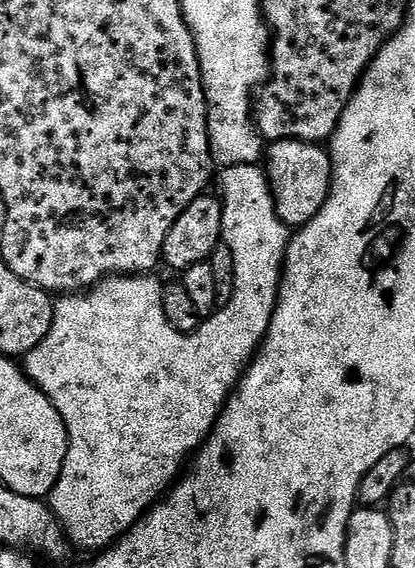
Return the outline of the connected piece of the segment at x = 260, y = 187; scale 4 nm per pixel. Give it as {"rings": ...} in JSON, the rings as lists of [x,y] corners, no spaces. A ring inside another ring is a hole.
{"rings":[[[232,165],[221,169],[220,191],[222,200],[222,242],[233,254],[233,266],[236,268],[236,284],[234,285],[233,300],[230,305],[232,322],[222,323],[220,332],[195,331],[192,334],[181,334],[172,328],[168,316],[162,307],[162,296],[164,293],[163,283],[158,283],[150,274],[135,274],[133,276],[115,276],[91,286],[85,292],[68,294],[59,297],[54,303],[54,319],[48,336],[32,352],[25,355],[24,369],[27,376],[39,386],[52,400],[56,412],[66,425],[66,431],[70,437],[68,452],[64,460],[64,468],[56,488],[51,492],[48,505],[54,511],[54,517],[58,519],[69,545],[79,546],[82,550],[94,550],[90,552],[101,552],[110,549],[123,534],[129,533],[130,529],[145,518],[155,505],[162,501],[164,495],[179,481],[184,467],[191,456],[197,455],[206,439],[214,433],[214,425],[218,422],[218,416],[226,407],[238,382],[245,374],[250,363],[253,362],[255,354],[262,348],[262,342],[266,339],[274,309],[278,303],[278,286],[282,283],[282,268],[286,265],[286,249],[290,247],[292,237],[291,227],[284,225],[274,207],[274,195],[270,193],[270,180],[265,169],[261,165]]]}

